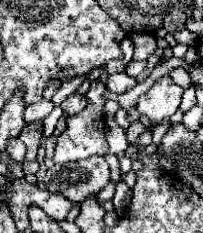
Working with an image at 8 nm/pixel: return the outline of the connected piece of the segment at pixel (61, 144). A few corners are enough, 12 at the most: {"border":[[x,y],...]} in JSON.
{"border":[[98,79],[88,105],[66,117],[54,163],[106,155],[106,85]]}

